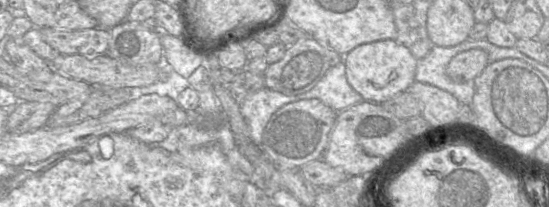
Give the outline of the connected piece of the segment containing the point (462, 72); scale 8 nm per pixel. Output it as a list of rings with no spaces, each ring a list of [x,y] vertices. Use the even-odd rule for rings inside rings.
[[[483,49],[465,50],[450,60],[446,74],[456,83],[464,83],[478,76],[488,63],[488,54]]]

